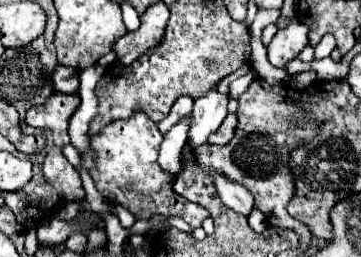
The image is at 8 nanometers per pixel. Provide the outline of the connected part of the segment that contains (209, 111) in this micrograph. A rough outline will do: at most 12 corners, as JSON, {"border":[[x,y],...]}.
{"border":[[216,88],[194,100],[192,148],[226,118],[228,96]]}

